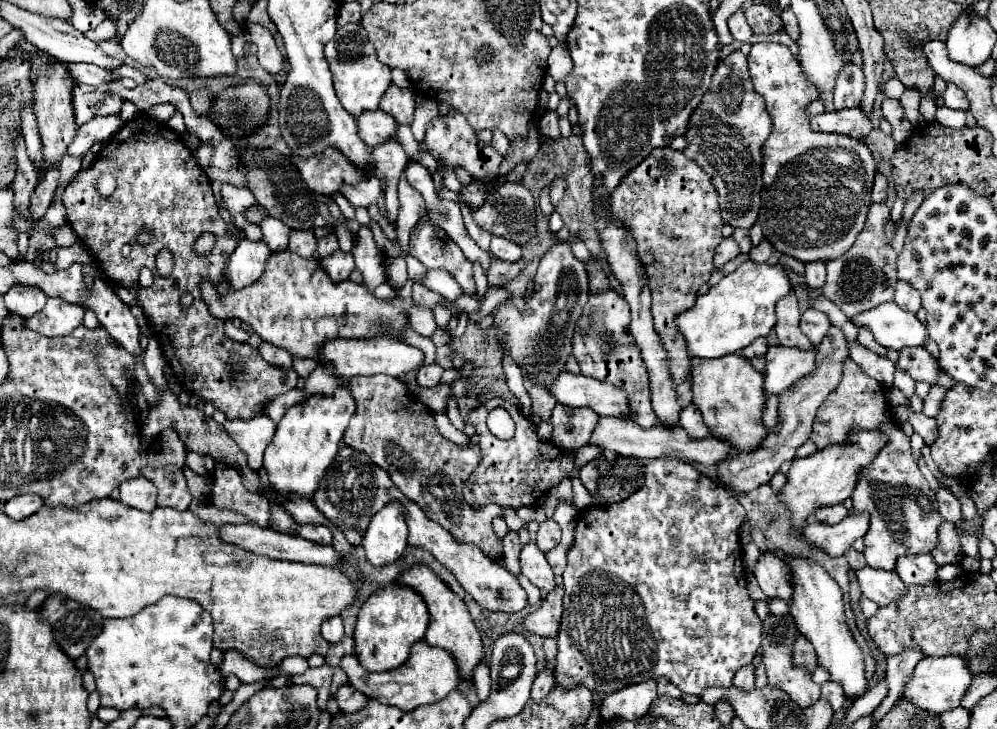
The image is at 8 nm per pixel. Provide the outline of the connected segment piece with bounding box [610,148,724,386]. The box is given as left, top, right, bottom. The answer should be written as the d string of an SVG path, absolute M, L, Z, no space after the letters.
M658 148L612 192L610 206L612 216L630 228L638 244L638 258L652 290L654 326L670 356L670 374L674 386L678 386L690 376L690 354L686 352L686 340L682 340L674 324L674 316L694 306L698 288L710 280L714 270L712 256L722 240L720 228L724 226L718 194L706 172L694 160L688 160L684 152Z

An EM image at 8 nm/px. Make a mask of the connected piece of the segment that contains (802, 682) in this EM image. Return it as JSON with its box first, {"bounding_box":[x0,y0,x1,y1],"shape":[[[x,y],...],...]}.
{"bounding_box":[760,614,820,708],"shape":[[[768,614],[768,618],[762,622],[760,654],[762,654],[762,664],[766,668],[766,674],[768,674],[768,682],[772,686],[778,686],[780,690],[784,690],[798,706],[808,708],[820,698],[820,686],[816,682],[812,682],[808,668],[792,664],[792,646],[794,646],[796,636],[798,636],[798,630],[796,630],[796,624],[792,622],[790,616]]]}

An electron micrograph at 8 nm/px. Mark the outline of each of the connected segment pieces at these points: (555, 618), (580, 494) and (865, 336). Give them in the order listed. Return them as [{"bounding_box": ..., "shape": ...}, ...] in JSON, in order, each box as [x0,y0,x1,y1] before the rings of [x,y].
[{"bounding_box":[526,586,564,638],"shape":[[[558,586],[542,600],[542,606],[526,618],[526,630],[544,638],[548,636],[556,638],[558,624],[562,620],[562,598],[564,598],[564,588]]]},{"bounding_box":[572,476,592,510],"shape":[[[578,476],[574,478],[572,486],[574,486],[574,508],[576,508],[576,510],[588,508],[588,506],[592,504],[592,494],[582,486],[582,482],[580,482]]]},{"bounding_box":[858,328,887,357],"shape":[[[859,328],[858,329],[858,341],[859,343],[871,350],[872,352],[875,352],[883,357],[887,356],[887,349],[883,346],[880,346],[873,338],[872,333],[868,328]]]}]

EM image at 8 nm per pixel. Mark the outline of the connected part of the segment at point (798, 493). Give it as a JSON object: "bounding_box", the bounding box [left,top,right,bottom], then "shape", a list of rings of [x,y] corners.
{"bounding_box":[780,428,888,528],"shape":[[[852,428],[844,442],[830,444],[824,450],[818,450],[816,454],[812,454],[808,458],[794,458],[792,468],[788,472],[788,484],[780,490],[786,506],[792,510],[794,526],[802,528],[806,524],[806,520],[814,514],[816,508],[840,504],[846,498],[850,498],[860,480],[862,470],[872,464],[874,456],[886,444],[888,444],[888,436],[882,430]]]}

